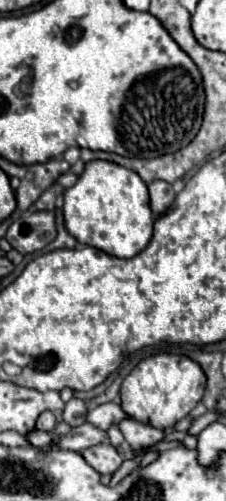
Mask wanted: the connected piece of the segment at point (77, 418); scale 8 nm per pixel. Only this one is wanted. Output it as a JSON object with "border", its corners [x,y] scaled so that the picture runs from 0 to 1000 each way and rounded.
{"border":[[[319,794],[310,802],[292,802],[274,830],[283,830],[283,842],[301,842],[310,850],[345,850],[381,838],[381,822],[389,822],[381,806],[345,794]]]}

